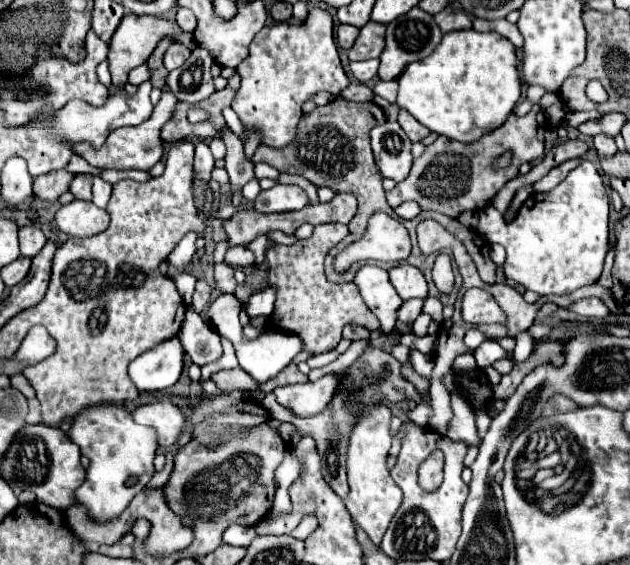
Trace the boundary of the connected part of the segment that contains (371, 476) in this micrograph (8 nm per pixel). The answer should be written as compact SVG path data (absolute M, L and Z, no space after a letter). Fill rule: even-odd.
M372 404L370 410L366 410L354 424L348 440L348 484L350 492L344 498L344 504L348 512L352 514L354 522L370 536L374 544L380 544L392 516L396 514L400 502L402 502L402 490L396 486L396 482L390 478L386 458L388 450L392 446L392 434L390 434L390 418L392 410L386 404Z

